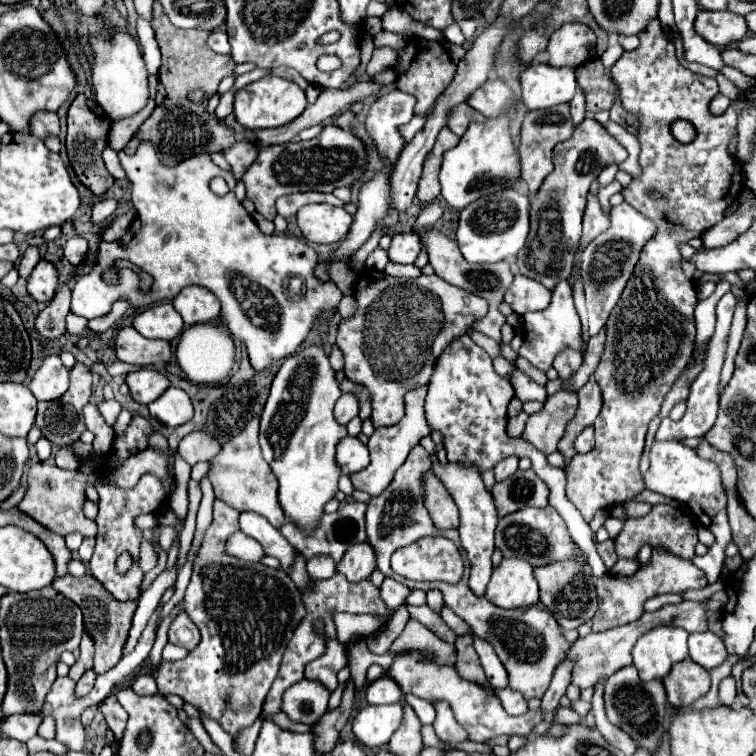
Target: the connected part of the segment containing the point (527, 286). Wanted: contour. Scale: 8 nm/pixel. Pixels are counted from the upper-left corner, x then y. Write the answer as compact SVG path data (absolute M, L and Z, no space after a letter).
M517 274L511 288L505 292L505 302L515 310L515 314L523 316L525 312L547 308L551 302L551 290L543 288L543 284L531 278Z

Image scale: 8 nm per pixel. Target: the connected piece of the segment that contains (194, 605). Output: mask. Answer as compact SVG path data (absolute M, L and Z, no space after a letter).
M215 500L213 524L205 532L199 556L195 560L193 576L185 592L185 612L201 630L201 642L195 650L189 652L187 658L179 662L161 660L153 670L159 694L181 696L185 702L199 708L205 716L217 720L219 726L233 736L233 742L239 738L241 730L253 726L261 716L263 700L279 672L287 640L291 640L291 634L299 626L299 620L303 620L303 616L307 614L301 592L281 568L267 568L259 562L253 564L227 554L225 544L235 530L239 530L239 512L225 502Z

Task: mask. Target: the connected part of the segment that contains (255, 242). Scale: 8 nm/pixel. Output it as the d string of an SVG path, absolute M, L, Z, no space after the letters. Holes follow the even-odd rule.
M141 142L137 152L127 158L119 158L123 170L127 172L127 180L133 186L133 206L139 210L137 218L129 226L129 232L115 242L101 242L97 264L91 268L89 274L83 274L77 278L73 290L71 290L71 312L75 316L83 316L87 320L103 316L111 310L111 304L119 298L127 298L133 306L149 306L163 300L173 300L185 286L199 284L209 288L221 302L221 316L229 328L229 332L239 338L247 346L249 362L255 372L267 370L279 360L285 360L287 356L293 356L301 342L307 338L311 326L317 322L319 312L325 308L337 308L343 294L337 288L335 282L327 280L315 280L315 264L317 264L317 252L299 238L291 238L285 234L273 234L267 236L259 230L255 220L247 214L247 210L241 206L241 202L235 198L235 178L231 172L225 172L217 168L211 162L209 154L193 156L183 160L181 164L167 168L161 164L161 160L155 154L155 148L151 142ZM221 176L225 178L227 186L231 188L229 194L217 196L209 188L209 182ZM115 260L129 260L147 274L153 276L153 286L149 290L133 288L135 292L125 292L125 286L111 286L103 282L103 272L109 268ZM291 276L299 276L305 284L301 294L289 294L287 282Z

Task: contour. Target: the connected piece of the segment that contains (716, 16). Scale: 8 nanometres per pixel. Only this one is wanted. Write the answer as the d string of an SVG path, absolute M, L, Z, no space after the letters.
M701 10L695 20L695 30L713 46L729 46L747 36L745 18L735 12Z

